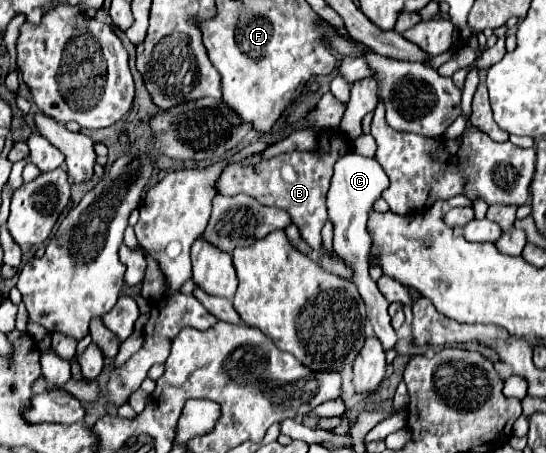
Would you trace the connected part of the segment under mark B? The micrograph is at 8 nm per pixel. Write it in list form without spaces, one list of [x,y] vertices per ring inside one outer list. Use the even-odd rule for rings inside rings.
[[[329,130],[329,132],[319,132],[319,146],[321,148],[317,152],[289,152],[269,160],[245,158],[239,164],[229,164],[223,168],[215,188],[225,196],[235,196],[243,192],[255,198],[257,202],[261,202],[263,206],[281,208],[287,214],[291,214],[291,222],[299,228],[301,238],[313,248],[317,256],[317,264],[325,272],[333,272],[337,276],[353,280],[353,272],[349,270],[349,266],[345,266],[345,262],[341,262],[337,254],[329,254],[321,244],[321,228],[327,222],[325,198],[333,174],[333,164],[341,154],[351,150],[351,142],[345,138],[341,130]]]

